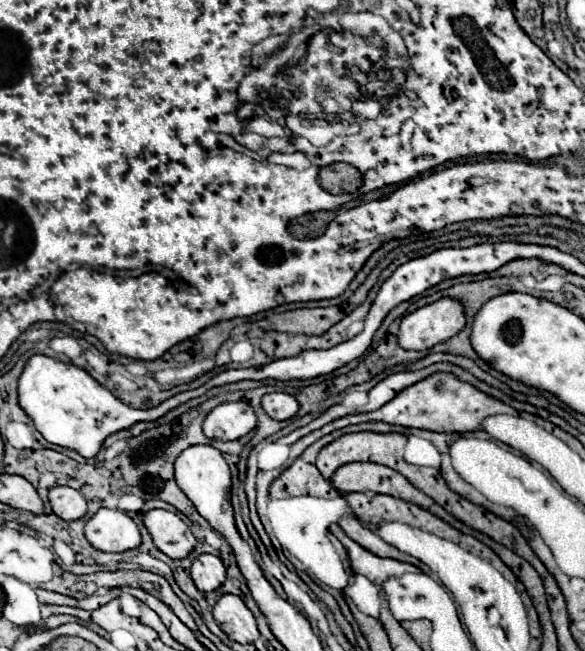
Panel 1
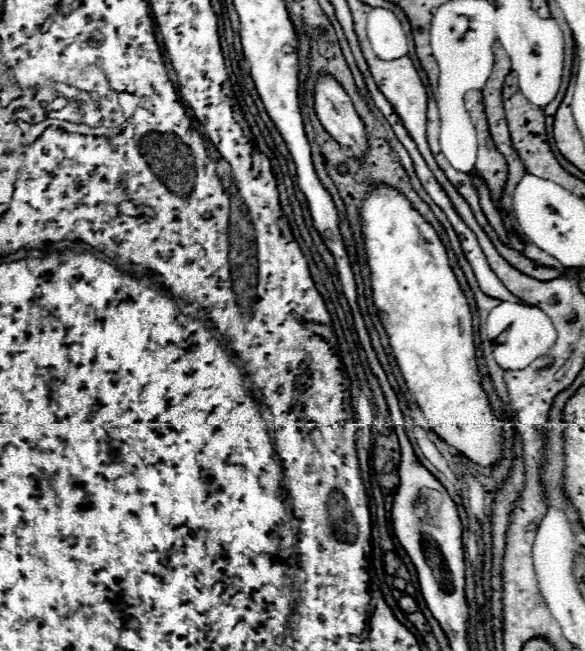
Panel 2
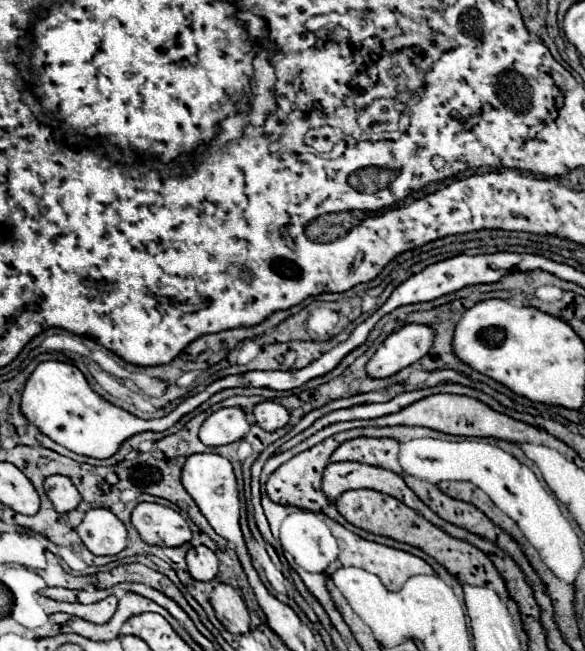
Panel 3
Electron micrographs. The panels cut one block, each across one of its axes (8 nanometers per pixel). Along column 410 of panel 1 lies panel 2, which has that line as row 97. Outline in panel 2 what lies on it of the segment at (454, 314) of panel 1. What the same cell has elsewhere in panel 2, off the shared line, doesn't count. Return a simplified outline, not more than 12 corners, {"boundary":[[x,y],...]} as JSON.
{"boundary":[[318,76],[314,110],[324,130],[356,158],[366,130],[334,76]]}

